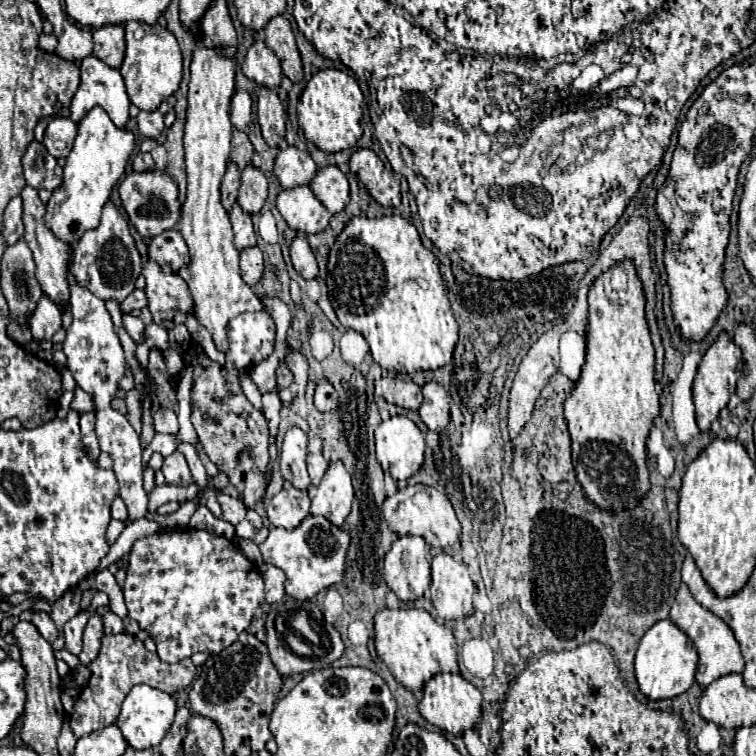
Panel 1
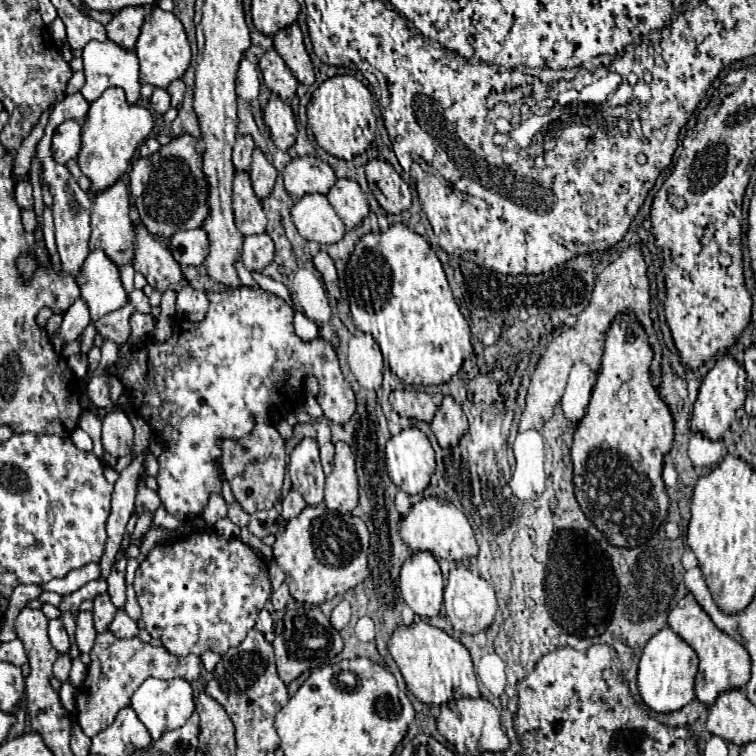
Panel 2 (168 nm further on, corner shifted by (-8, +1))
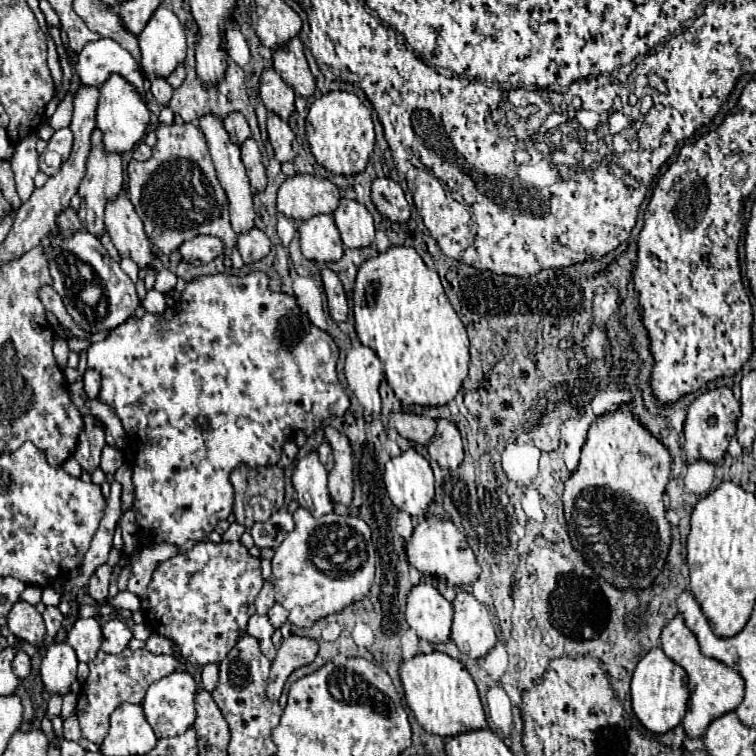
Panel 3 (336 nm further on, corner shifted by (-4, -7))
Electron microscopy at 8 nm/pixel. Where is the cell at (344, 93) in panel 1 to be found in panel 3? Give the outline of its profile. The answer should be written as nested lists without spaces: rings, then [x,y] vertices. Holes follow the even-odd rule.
[[[332,91],[310,105],[310,113],[306,117],[306,137],[318,165],[334,175],[356,175],[364,171],[374,151],[372,115],[354,93]]]

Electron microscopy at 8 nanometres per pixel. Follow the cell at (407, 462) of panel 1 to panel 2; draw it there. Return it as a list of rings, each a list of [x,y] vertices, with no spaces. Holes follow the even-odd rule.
[[[402,429],[386,443],[386,469],[394,485],[408,495],[422,493],[434,471],[434,449],[428,437],[416,429]]]

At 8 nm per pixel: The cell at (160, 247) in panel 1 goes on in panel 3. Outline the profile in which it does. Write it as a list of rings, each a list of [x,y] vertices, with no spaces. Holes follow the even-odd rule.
[[[212,235],[194,237],[194,239],[190,239],[190,241],[184,241],[184,245],[180,247],[182,259],[188,261],[188,263],[192,263],[192,265],[210,263],[210,261],[216,259],[222,251],[224,251],[222,239],[212,237]]]

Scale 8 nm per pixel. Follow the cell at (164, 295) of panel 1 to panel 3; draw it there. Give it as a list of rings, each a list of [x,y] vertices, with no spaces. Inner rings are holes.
[[[124,193],[106,203],[104,225],[120,255],[134,259],[140,269],[152,267],[152,245],[144,233],[142,219],[138,217],[134,205]]]

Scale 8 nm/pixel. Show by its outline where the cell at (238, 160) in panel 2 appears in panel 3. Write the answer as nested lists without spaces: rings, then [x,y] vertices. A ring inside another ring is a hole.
[[[232,111],[230,115],[224,117],[224,127],[228,129],[232,141],[236,141],[236,145],[242,145],[248,137],[250,137],[250,127],[248,121],[244,119],[244,115],[240,111]]]

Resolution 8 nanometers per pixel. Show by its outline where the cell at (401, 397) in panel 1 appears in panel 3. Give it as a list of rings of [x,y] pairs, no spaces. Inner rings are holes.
[[[394,413],[392,425],[396,427],[396,431],[404,439],[414,441],[418,445],[428,445],[436,433],[436,421],[434,419],[414,415],[414,413]]]

